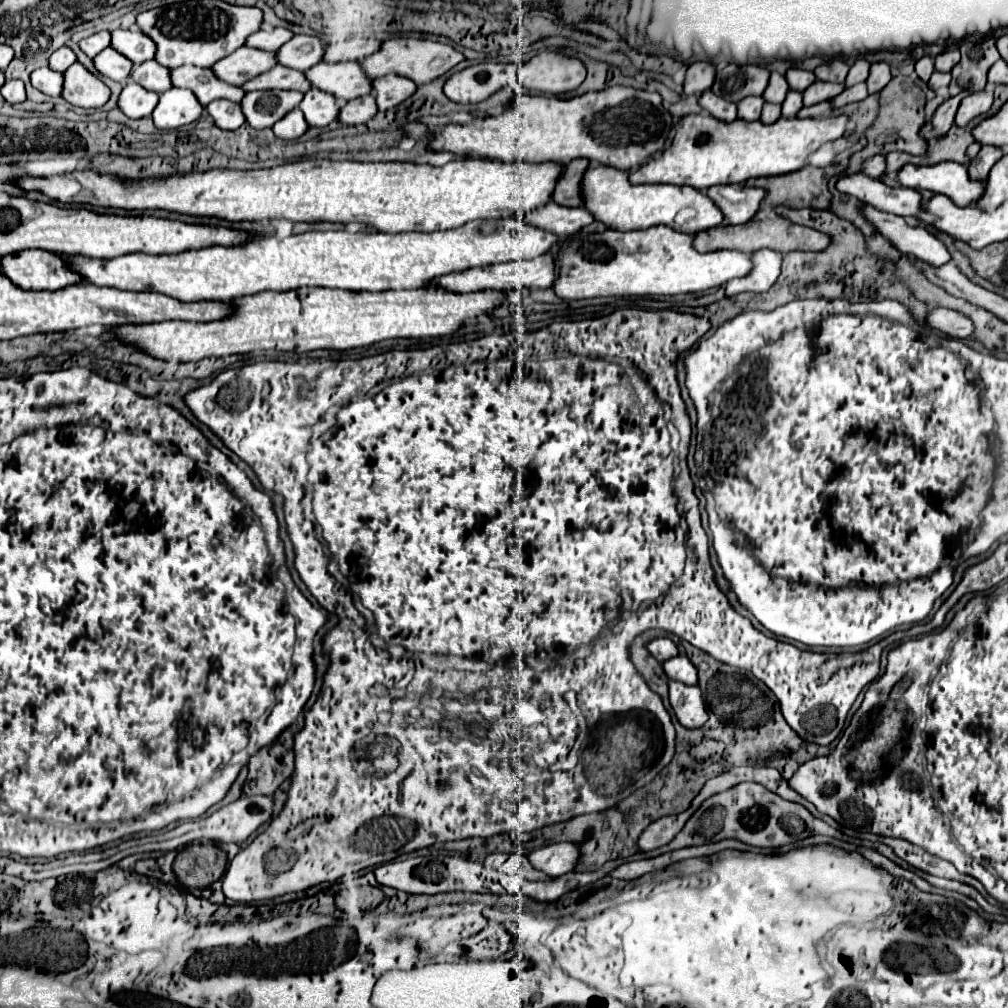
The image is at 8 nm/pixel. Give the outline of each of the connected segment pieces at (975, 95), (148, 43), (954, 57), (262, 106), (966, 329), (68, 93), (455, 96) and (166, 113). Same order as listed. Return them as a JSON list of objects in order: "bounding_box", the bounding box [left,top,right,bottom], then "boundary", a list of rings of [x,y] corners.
[{"bounding_box":[956,92,992,128],"boundary":[[[972,92],[970,96],[966,96],[958,108],[958,114],[956,114],[956,126],[964,128],[972,118],[980,116],[980,114],[986,114],[990,108],[992,108],[992,94],[990,92]]]},{"bounding_box":[112,30,156,64],"boundary":[[[114,30],[112,48],[130,58],[134,64],[142,64],[156,56],[156,44],[142,30]]]},{"bounding_box":[936,50,960,72],"boundary":[[[950,50],[950,52],[942,52],[936,56],[936,70],[940,72],[950,72],[960,60],[960,52],[958,50]]]},{"bounding_box":[242,90,302,128],"boundary":[[[262,90],[262,92],[250,92],[242,98],[242,112],[246,116],[246,122],[256,128],[272,128],[278,120],[282,120],[290,110],[294,110],[302,100],[300,92],[288,92],[288,90]]]},{"bounding_box":[928,308,974,338],"boundary":[[[936,308],[932,310],[932,314],[928,316],[928,326],[944,332],[944,334],[950,334],[954,338],[970,338],[974,334],[974,322],[962,314],[962,312],[956,312],[956,310],[948,310],[948,308]]]},{"bounding_box":[62,62,110,108],"boundary":[[[74,62],[64,72],[64,92],[62,98],[68,100],[72,106],[80,108],[100,108],[110,98],[110,88],[86,70],[80,62]]]},{"bounding_box":[444,64,514,104],"boundary":[[[476,64],[452,74],[444,84],[444,94],[456,104],[478,104],[504,88],[514,78],[514,74],[514,64]]]},{"bounding_box":[152,88,204,128],"boundary":[[[170,88],[160,94],[160,102],[152,112],[152,120],[158,128],[180,128],[200,118],[204,106],[194,92],[186,88]]]}]

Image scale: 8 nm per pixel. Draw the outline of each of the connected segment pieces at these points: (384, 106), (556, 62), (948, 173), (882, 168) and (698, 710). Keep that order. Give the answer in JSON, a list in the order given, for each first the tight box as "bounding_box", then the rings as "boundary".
[{"bounding_box":[374,76,416,112],"boundary":[[[382,76],[374,80],[374,94],[378,102],[378,110],[386,112],[416,92],[416,84],[406,80],[404,76]]]},{"bounding_box":[518,52,586,94],"boundary":[[[542,52],[536,54],[530,62],[522,64],[518,68],[518,80],[528,92],[540,92],[540,94],[564,94],[576,90],[586,78],[586,68],[576,58],[566,58],[556,52]]]},{"bounding_box":[898,162,986,206],"boundary":[[[940,162],[934,166],[906,164],[898,172],[898,180],[906,188],[946,194],[962,206],[978,202],[986,192],[986,180],[972,180],[968,168],[958,162]]]},{"bounding_box":[864,156,886,180],"boundary":[[[874,156],[874,158],[866,160],[864,172],[866,172],[868,176],[880,180],[880,178],[884,176],[884,172],[886,172],[886,156]]]},{"bounding_box":[670,682,708,728],"boundary":[[[670,682],[670,704],[684,728],[700,728],[708,720],[708,712],[698,686]]]}]

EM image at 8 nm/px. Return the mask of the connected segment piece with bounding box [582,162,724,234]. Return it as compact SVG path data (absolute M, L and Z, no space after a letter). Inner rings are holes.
M594 162L590 166L590 172L586 172L586 180L582 188L586 192L586 206L590 208L590 212L594 212L594 218L618 230L640 230L640 228L664 224L674 230L694 234L694 232L702 232L702 230L720 226L724 222L724 212L702 190L696 190L692 186L672 186L672 184L670 186L668 184L632 184L628 180L626 170L604 166L598 162ZM684 206L692 206L696 210L696 216L688 224L678 226L674 218L678 210Z

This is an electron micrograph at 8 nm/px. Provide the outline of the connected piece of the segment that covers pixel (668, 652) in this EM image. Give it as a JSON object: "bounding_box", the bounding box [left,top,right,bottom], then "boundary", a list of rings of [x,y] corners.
{"bounding_box":[646,638,678,662],"boundary":[[[654,638],[646,644],[646,650],[658,660],[658,662],[664,662],[668,660],[670,656],[678,656],[678,650],[676,650],[676,644],[670,640],[670,638]]]}

